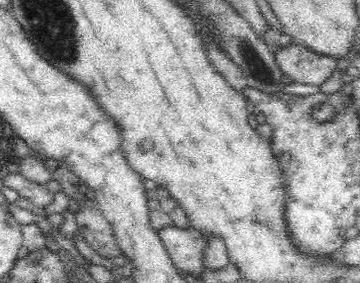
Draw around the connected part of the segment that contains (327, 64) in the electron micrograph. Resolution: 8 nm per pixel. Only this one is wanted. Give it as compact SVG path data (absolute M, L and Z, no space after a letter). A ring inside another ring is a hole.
M294 43L279 47L274 53L275 61L283 74L290 76L291 82L298 84L320 86L336 68L336 59Z

